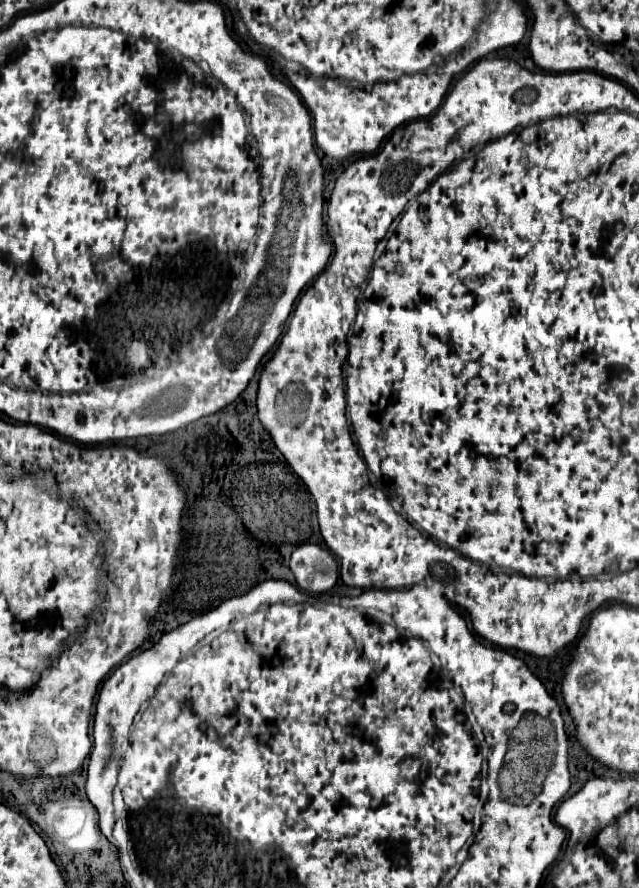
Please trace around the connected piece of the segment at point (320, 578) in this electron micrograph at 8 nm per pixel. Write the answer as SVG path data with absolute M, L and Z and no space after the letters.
M301 545L291 555L291 571L297 575L297 585L309 593L329 591L339 577L335 557L319 545Z

